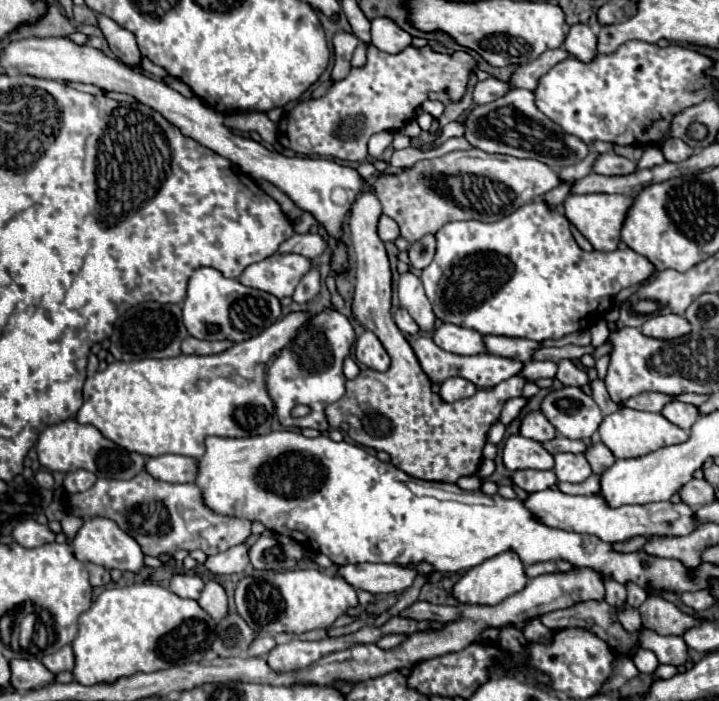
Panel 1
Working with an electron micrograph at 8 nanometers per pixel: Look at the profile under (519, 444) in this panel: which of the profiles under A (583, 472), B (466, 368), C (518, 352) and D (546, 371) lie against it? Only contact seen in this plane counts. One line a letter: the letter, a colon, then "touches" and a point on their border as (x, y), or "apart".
A: touches (554, 462)
B: apart
C: apart
D: apart

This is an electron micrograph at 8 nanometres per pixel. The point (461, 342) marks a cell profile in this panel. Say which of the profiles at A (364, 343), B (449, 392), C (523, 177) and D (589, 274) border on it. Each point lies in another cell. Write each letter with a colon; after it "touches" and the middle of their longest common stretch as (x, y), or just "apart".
A: apart
B: apart
C: apart
D: touches (462, 326)

